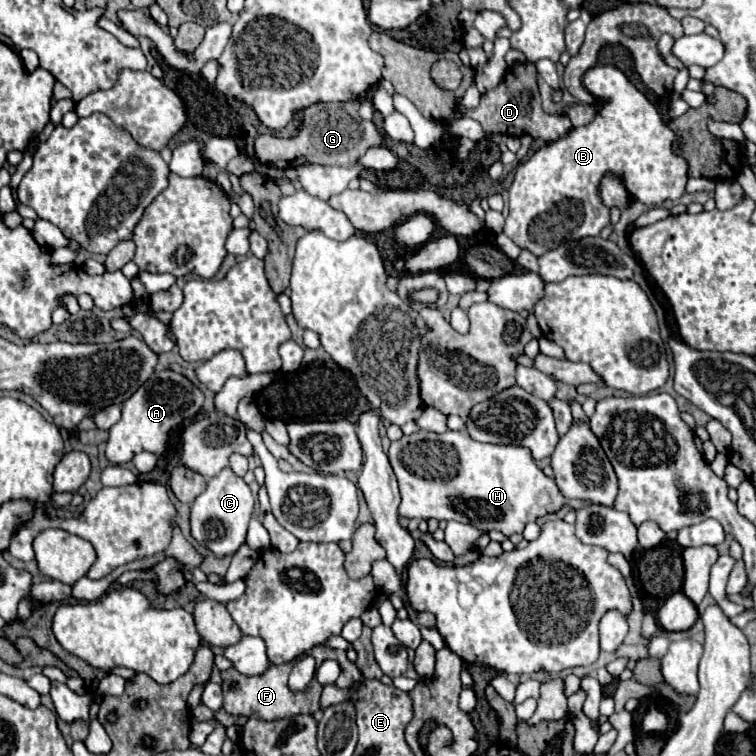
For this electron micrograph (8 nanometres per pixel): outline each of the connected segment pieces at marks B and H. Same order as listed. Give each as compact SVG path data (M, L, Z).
M594 65L584 75L584 87L602 101L596 117L584 127L572 127L566 137L548 143L534 151L524 163L518 165L512 187L510 187L510 215L504 223L504 233L522 249L532 251L536 257L558 247L562 241L582 239L598 235L610 223L610 211L599 194L599 183L603 175L610 173L618 177L630 195L640 199L644 205L660 205L668 199L680 199L688 181L688 161L680 151L678 135L662 121L658 109L640 93L632 81L614 65Z
M416 431L414 435L404 435L402 439L392 441L388 459L400 485L402 503L398 507L398 513L406 519L454 519L474 525L476 529L496 529L504 535L512 535L522 533L526 523L536 521L546 513L558 511L566 503L554 479L546 477L542 469L536 467L526 447L478 443L462 431L446 431L440 435L430 431Z

